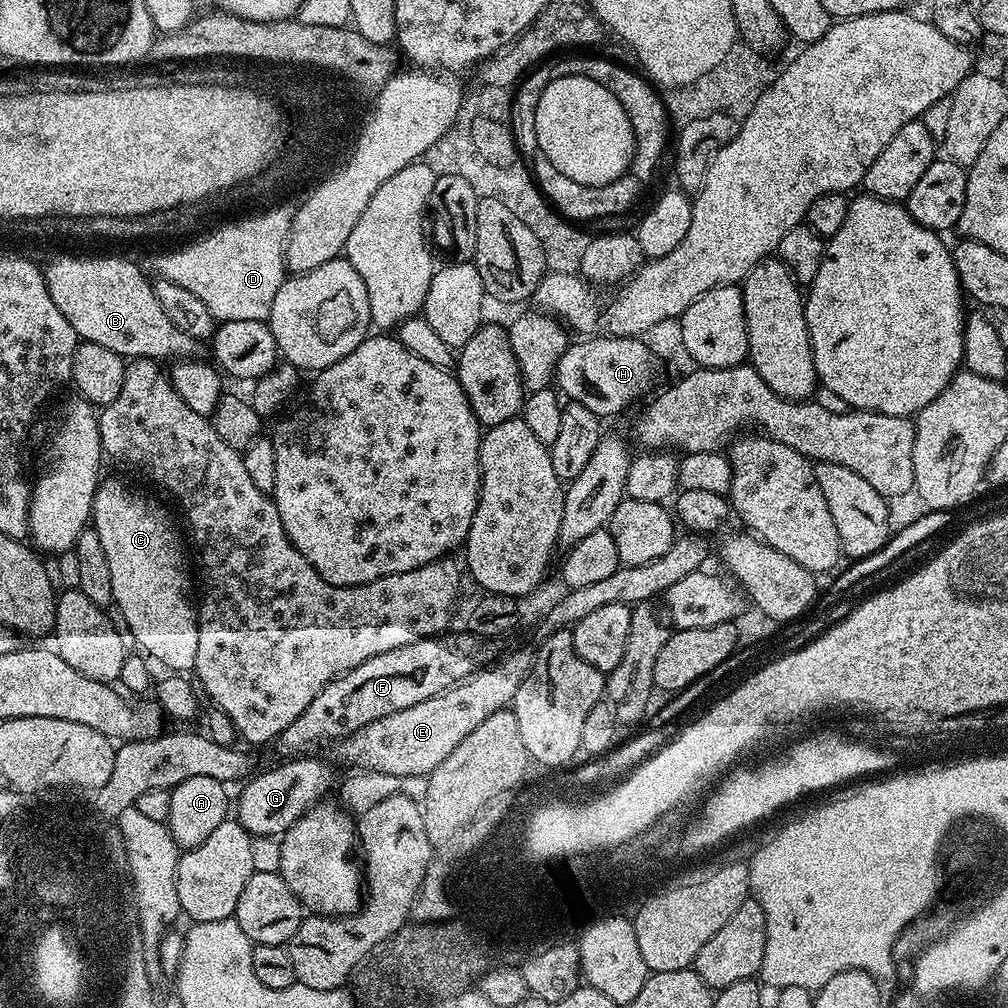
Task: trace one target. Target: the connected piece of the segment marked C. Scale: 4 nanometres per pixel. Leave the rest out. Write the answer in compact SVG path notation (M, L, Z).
M104 478L96 489L90 524L102 542L102 550L106 550L106 562L110 562L110 582L114 582L112 599L115 607L120 607L124 615L123 627L132 631L133 638L145 648L143 651L153 661L156 659L158 663L165 664L168 670L176 674L191 673L198 658L198 612L193 597L192 600L188 597L184 544L180 541L180 532L171 514L159 508L154 501L147 500L142 493L131 492L122 481Z

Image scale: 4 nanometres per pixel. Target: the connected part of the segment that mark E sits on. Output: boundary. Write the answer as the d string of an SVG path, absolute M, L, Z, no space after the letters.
M531 647L514 650L495 664L480 669L462 683L448 688L442 695L435 695L415 706L408 706L367 723L362 730L355 732L354 768L398 777L426 778L479 723L511 705L518 688L532 668L533 655Z

